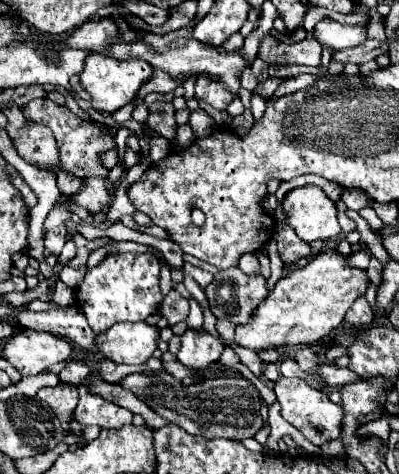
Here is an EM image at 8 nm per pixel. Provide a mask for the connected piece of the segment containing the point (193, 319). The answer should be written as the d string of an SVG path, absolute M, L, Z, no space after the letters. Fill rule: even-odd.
M191 297L189 304L190 311L186 323L193 328L201 328L203 325L203 311L201 307L193 297Z

